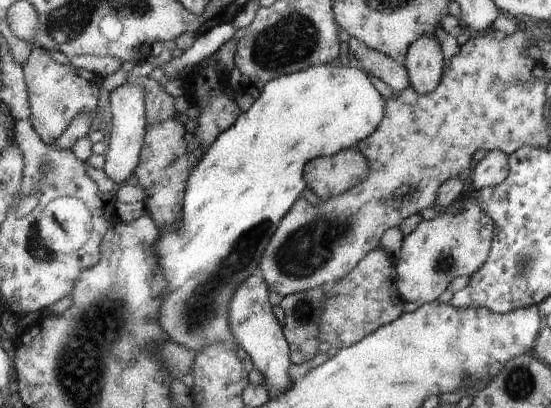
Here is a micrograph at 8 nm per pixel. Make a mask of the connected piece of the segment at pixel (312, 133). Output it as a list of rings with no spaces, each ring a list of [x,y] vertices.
[[[338,61],[314,66],[310,65],[304,70],[272,79],[264,85],[264,88],[256,94],[255,101],[250,109],[244,113],[240,113],[240,116],[236,118],[232,126],[222,132],[222,134],[219,134],[218,138],[205,150],[201,158],[197,159],[198,166],[191,171],[187,180],[182,203],[183,219],[181,226],[178,229],[158,227],[160,228],[161,237],[153,247],[155,248],[157,259],[166,277],[166,281],[168,281],[167,292],[163,295],[160,307],[160,324],[162,324],[164,332],[170,336],[172,342],[178,342],[178,344],[189,348],[194,354],[204,345],[218,341],[230,341],[233,342],[234,346],[240,348],[235,342],[232,331],[229,329],[228,313],[232,293],[247,276],[261,274],[259,262],[266,245],[270,242],[284,215],[292,208],[296,199],[303,195],[303,190],[307,188],[303,177],[304,166],[307,165],[308,161],[312,161],[318,157],[333,157],[340,151],[356,148],[359,142],[368,138],[376,130],[376,127],[384,118],[384,113],[385,100],[374,85],[372,85],[368,73],[354,66],[343,66]]]

